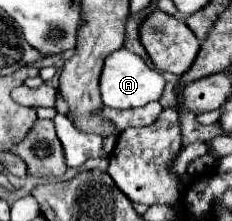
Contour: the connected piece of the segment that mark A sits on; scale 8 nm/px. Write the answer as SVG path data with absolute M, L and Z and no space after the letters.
M120 48L106 58L104 70L100 76L102 102L104 106L110 106L110 108L140 108L140 106L146 106L148 102L158 102L164 92L164 86L166 86L166 80L162 78L162 74L152 70L138 54L126 48Z

